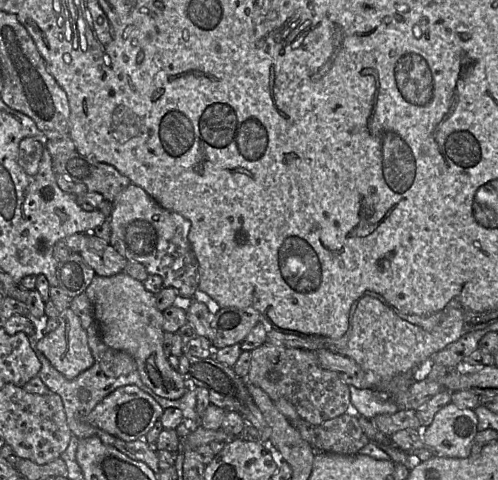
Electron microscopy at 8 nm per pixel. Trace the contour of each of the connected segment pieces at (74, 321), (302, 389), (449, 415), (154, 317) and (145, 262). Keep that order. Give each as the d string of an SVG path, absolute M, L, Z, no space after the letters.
M67 308L58 320L57 328L40 337L35 347L58 372L71 380L90 368L95 359L79 317Z
M266 342L251 351L251 366L246 381L261 388L272 401L287 399L300 418L313 426L351 409L349 385L335 372L320 367L314 351L275 346Z
M450 402L435 414L429 426L422 428L424 448L439 457L466 458L470 455L472 441L478 432L477 424L478 418L474 409L459 408Z
M124 272L110 277L95 275L85 293L93 305L103 342L110 348L130 354L136 361L142 382L157 395L170 400L181 398L187 385L164 355L164 315L156 306L156 294L147 291L143 282Z
M130 183L112 202L109 217L110 245L129 262L142 264L150 275L159 275L165 288L174 288L178 300L193 298L199 285L198 262L188 240L191 223L161 207L144 189Z

